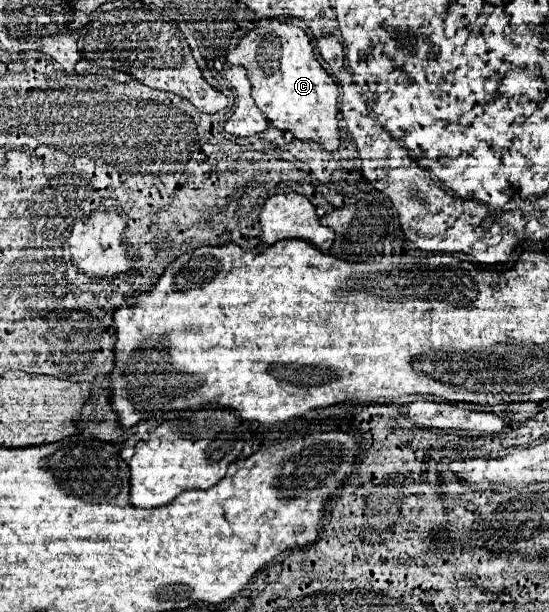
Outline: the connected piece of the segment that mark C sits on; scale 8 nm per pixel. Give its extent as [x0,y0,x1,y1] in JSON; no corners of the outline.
[226,19,338,151]

